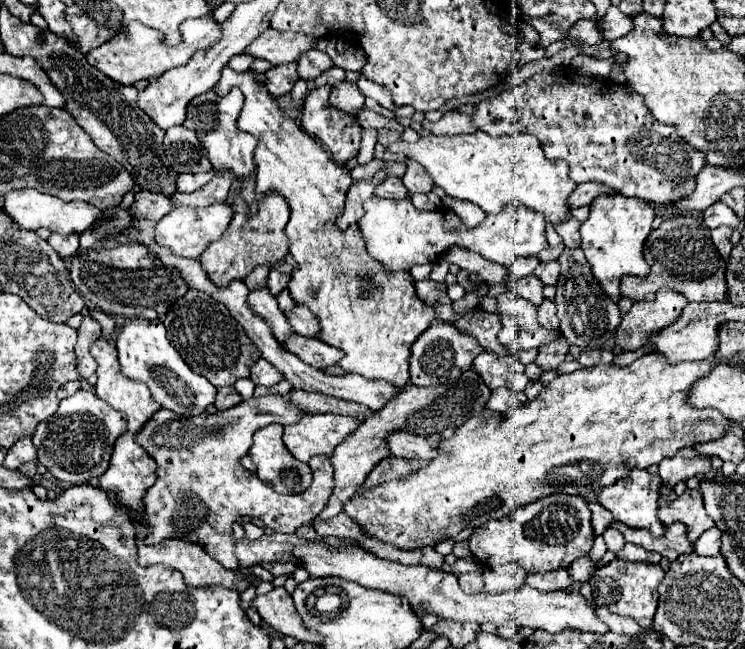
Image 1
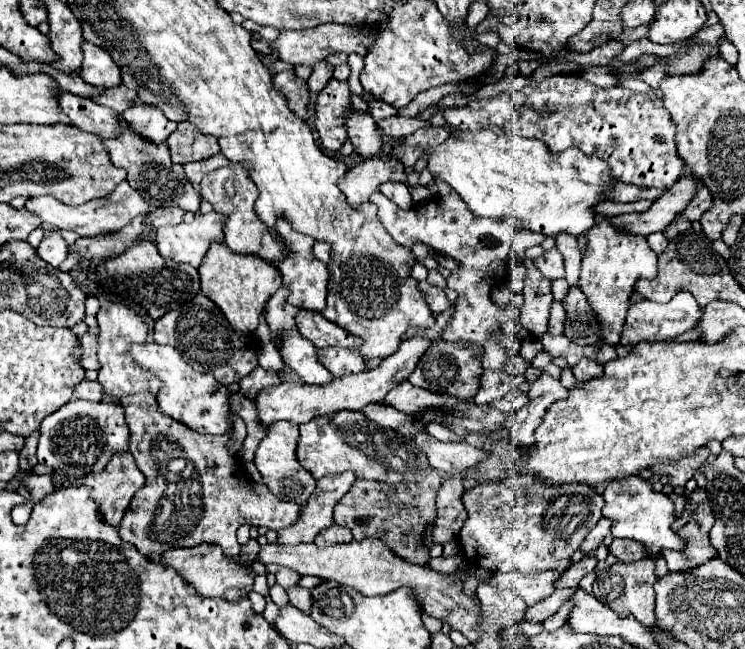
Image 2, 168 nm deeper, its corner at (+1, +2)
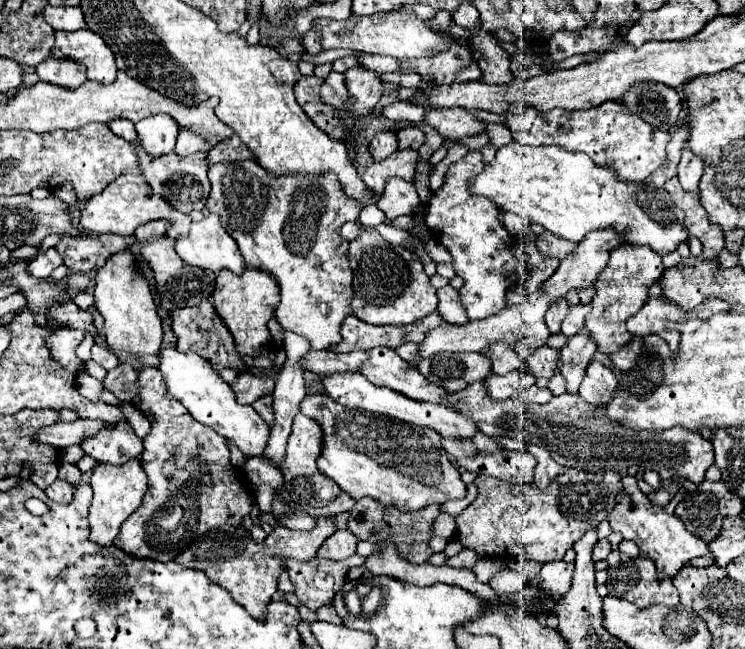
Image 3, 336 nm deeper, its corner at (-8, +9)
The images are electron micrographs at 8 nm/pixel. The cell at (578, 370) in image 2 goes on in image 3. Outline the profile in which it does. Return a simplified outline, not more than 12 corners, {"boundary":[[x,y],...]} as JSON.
{"boundary":[[591,361],[579,387],[583,401],[603,407],[621,385]]}

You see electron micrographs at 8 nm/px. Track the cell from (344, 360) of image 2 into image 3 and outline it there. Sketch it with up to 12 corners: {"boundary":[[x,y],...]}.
{"boundary":[[375,347],[361,367],[377,387],[445,405],[449,391],[429,383],[395,351]]}

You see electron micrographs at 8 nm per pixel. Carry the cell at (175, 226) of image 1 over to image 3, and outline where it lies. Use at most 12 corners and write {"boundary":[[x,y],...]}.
{"boundary":[[217,215],[175,241],[181,259],[213,273],[245,271],[237,243]]}

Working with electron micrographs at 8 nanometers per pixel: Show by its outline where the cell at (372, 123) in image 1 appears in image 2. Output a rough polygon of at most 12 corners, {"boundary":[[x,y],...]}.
{"boundary":[[390,116],[376,122],[390,138],[404,138],[428,126],[420,118]]}

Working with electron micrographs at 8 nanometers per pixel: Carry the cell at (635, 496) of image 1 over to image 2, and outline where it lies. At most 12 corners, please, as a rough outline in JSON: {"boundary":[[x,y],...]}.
{"boundary":[[640,476],[604,490],[614,538],[682,550],[674,504]]}

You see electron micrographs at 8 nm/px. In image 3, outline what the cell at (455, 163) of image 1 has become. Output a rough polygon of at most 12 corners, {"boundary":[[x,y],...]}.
{"boundary":[[519,141],[471,193],[579,243],[615,229],[659,255],[689,243],[663,187],[585,153]]}

